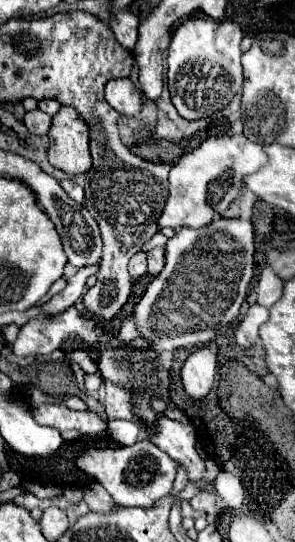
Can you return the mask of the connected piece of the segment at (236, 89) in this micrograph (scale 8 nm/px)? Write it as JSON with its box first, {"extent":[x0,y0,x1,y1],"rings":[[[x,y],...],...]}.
{"extent":[168,19,242,119],"rings":[[[186,19],[168,47],[168,89],[176,111],[184,119],[204,119],[222,111],[242,91],[240,39],[242,29],[232,21]]]}

